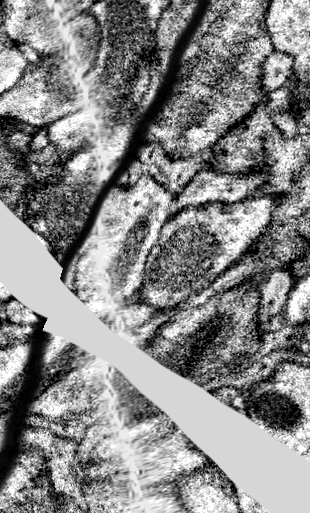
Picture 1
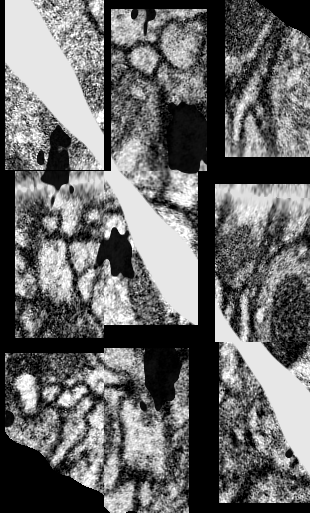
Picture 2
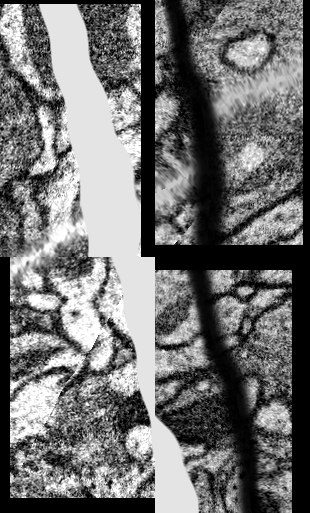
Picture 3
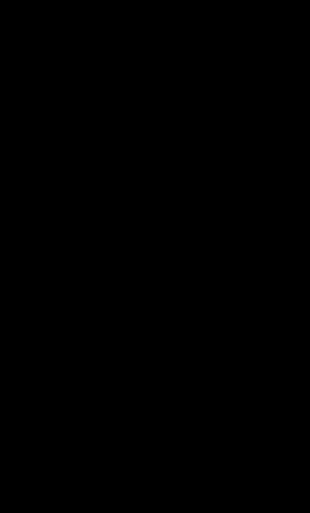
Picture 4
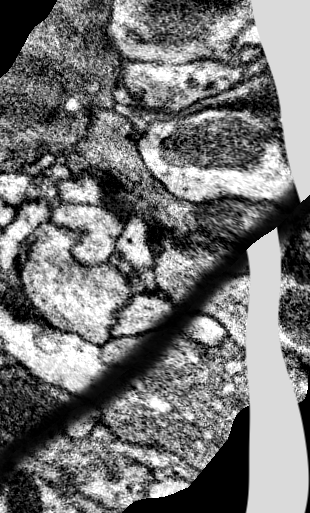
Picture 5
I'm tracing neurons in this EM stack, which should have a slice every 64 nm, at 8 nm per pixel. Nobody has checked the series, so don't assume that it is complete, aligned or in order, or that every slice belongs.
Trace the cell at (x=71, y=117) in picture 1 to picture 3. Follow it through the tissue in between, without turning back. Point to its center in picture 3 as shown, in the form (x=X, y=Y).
(x=60, y=193)

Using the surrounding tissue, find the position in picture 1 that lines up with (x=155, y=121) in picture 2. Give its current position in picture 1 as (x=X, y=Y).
(x=243, y=121)

